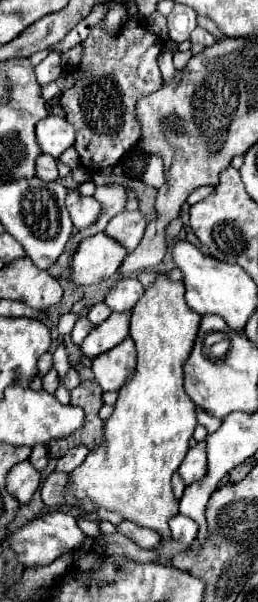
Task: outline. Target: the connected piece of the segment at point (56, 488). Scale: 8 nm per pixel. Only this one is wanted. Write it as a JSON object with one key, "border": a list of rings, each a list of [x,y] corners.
{"border":[[[53,472],[45,478],[41,484],[41,498],[47,508],[57,508],[57,504],[63,502],[63,488],[67,484],[69,476],[63,472]]]}

